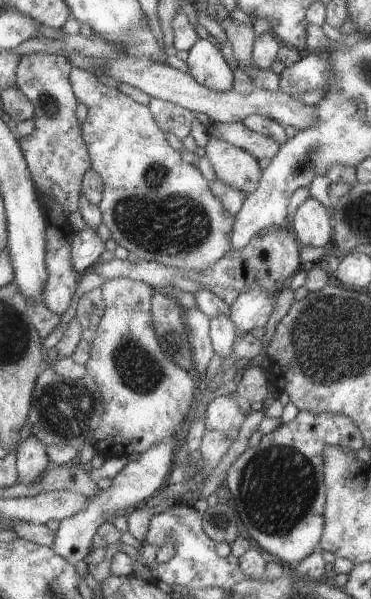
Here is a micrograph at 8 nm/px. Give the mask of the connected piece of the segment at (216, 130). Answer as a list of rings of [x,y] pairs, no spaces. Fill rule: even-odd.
[[[212,120],[206,124],[202,123],[202,125],[210,139],[221,139],[236,145],[257,160],[264,157],[268,157],[268,159],[274,157],[281,146],[274,139],[248,129],[242,122],[219,123]]]

